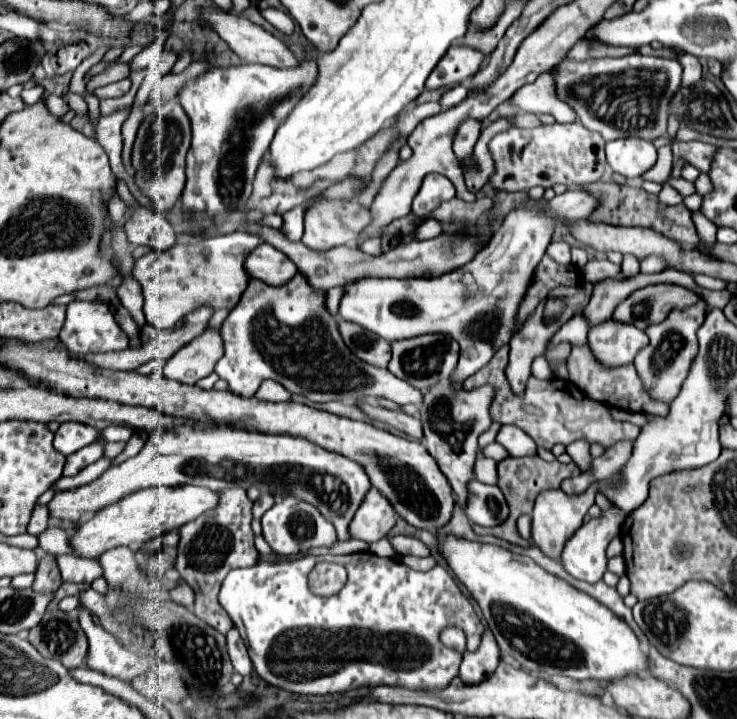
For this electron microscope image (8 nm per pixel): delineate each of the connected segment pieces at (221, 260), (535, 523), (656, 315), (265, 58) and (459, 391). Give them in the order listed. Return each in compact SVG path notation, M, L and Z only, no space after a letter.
M236 231L196 243L176 243L164 253L148 253L136 261L134 279L142 287L144 315L156 329L170 329L178 319L188 315L198 305L212 305L214 309L232 309L248 287L250 277L244 273L244 257L260 245L260 237Z
M598 483L592 485L588 491L584 491L582 495L569 496L560 488L547 490L538 495L534 511L532 511L532 539L542 549L544 555L548 555L556 561L560 559L560 553L562 553L568 537L572 537L572 533L576 533L576 529L584 521L584 515L588 513L590 505L594 503L596 489L598 489Z
M658 283L634 291L616 307L612 317L622 323L632 323L638 329L646 329L650 317L652 323L660 323L672 309L684 309L696 301L702 301L702 295L692 289L674 283Z
M200 9L200 15L204 21L208 21L216 33L228 43L229 50L234 55L233 60L238 60L240 65L262 63L262 65L272 65L272 67L290 67L296 65L296 55L286 47L284 41L276 39L274 35L270 35L268 31L264 31L260 25L254 25L252 21L236 15L236 13L224 13L224 11L216 11L216 9Z
M440 381L428 395L422 405L422 425L424 425L424 445L428 453L436 459L440 471L446 475L454 493L460 499L460 507L464 507L468 497L468 481L472 479L472 467L478 457L478 435L484 433L490 425L488 405L492 401L492 387L484 385L474 391L464 391L462 387L454 387L450 381Z

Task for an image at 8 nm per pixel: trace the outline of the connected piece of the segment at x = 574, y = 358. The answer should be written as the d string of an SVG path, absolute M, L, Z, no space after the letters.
M572 345L572 351L566 359L568 365L568 379L586 395L592 397L594 401L600 403L608 403L612 407L618 409L626 409L626 411L636 411L636 413L654 413L654 415L666 415L668 413L668 405L650 399L650 395L646 393L646 389L642 387L634 365L622 365L618 369L604 369L604 365L600 365L596 361L596 357L592 357L592 351L586 345Z

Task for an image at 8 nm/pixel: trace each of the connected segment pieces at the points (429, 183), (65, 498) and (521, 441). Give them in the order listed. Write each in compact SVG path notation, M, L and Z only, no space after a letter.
M428 173L414 197L412 203L412 213L414 215L428 215L432 213L438 205L442 205L444 201L452 199L456 195L454 185L448 177L440 175L440 173Z
M180 425L176 429L154 429L136 457L110 467L88 485L56 493L48 503L48 509L50 515L60 521L78 523L82 513L96 513L138 489L188 483L212 491L230 487L248 489L254 485L260 493L270 493L272 497L292 495L314 505L324 519L334 525L338 539L350 539L348 525L370 489L368 475L356 461L340 457L338 453L328 453L320 445L312 445L302 437L266 435L232 427L200 429L200 425Z
M504 425L498 435L496 441L508 451L510 457L526 457L526 455L536 455L536 443L518 427L512 425Z

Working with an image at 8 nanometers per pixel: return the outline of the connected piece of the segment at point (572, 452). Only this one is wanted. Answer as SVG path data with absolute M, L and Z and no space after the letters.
M574 441L566 447L566 453L570 455L573 462L582 472L588 471L591 467L590 443L588 441Z

